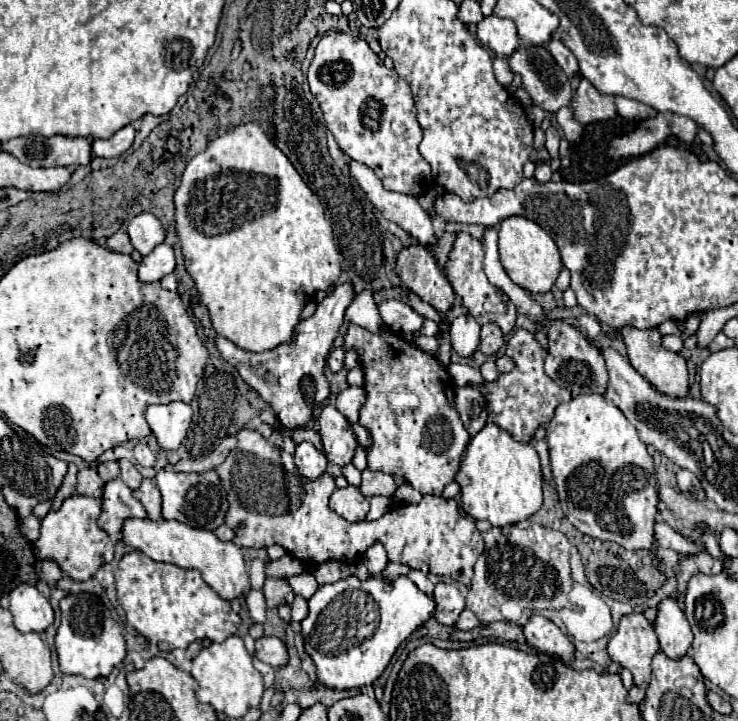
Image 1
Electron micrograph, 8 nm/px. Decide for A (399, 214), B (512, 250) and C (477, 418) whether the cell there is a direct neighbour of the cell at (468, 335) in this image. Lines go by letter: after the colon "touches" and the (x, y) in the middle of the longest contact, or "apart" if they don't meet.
A: apart
B: apart
C: apart

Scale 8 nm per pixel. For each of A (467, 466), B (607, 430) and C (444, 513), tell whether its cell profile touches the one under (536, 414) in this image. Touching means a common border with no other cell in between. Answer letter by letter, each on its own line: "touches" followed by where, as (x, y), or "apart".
A: touches (508, 432)
B: touches (556, 409)
C: apart

